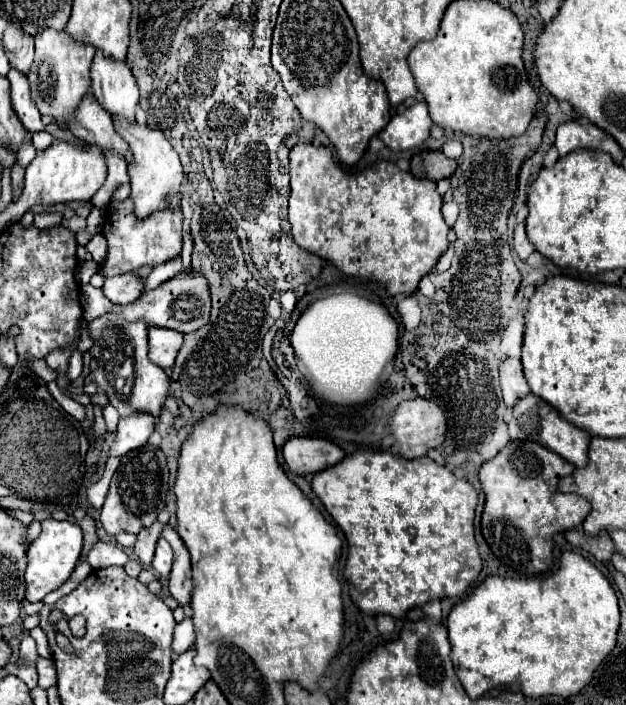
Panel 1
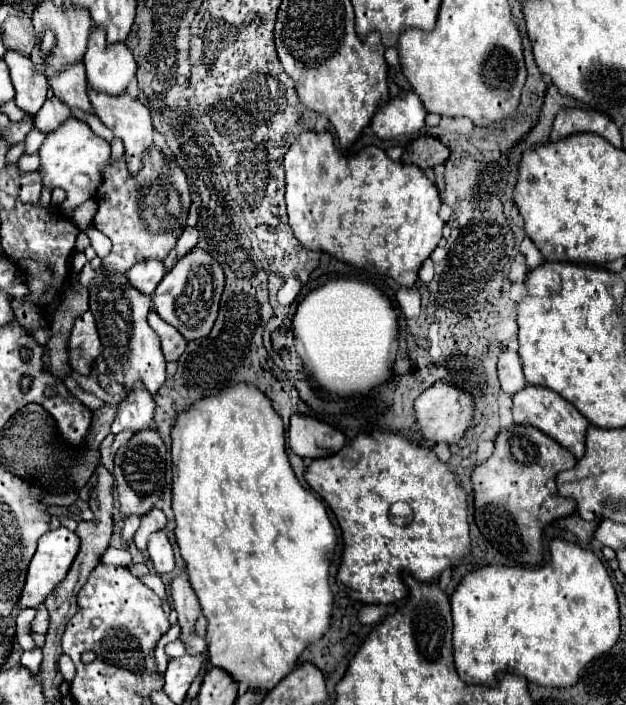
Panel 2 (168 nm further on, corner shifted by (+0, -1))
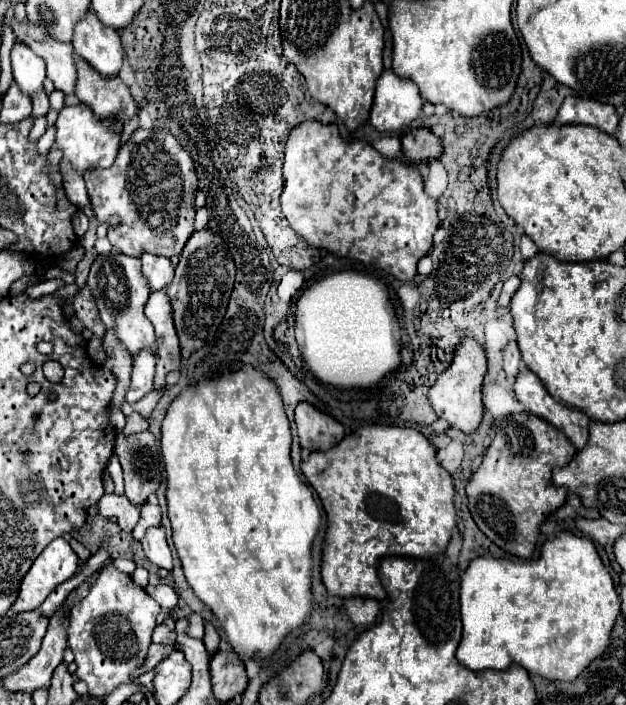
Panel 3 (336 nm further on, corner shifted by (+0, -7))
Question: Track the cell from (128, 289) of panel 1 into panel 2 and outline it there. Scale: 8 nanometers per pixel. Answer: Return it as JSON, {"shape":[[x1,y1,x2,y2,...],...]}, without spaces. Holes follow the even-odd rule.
{"shape":[[148,258,146,262,138,262,132,266,132,270,128,270,128,280,134,288,138,288,142,294,152,294,156,290,156,286,160,284,160,280,164,278,166,268,162,260,152,260]]}

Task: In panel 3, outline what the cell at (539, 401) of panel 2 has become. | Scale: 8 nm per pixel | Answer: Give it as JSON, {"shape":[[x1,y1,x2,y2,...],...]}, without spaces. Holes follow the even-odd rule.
{"shape":[[524,370,518,374,514,382,514,392,518,402,522,404,522,410,532,416,540,416,554,428,566,434,566,438,576,446,576,450,582,450,588,442,588,424,590,418,574,408,568,408,560,402,556,402,538,376,534,376,530,370]]}

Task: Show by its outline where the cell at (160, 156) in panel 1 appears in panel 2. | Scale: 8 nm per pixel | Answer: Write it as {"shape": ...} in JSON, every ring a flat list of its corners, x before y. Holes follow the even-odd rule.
{"shape":[[90,90,90,104,94,106,94,114,102,120,104,126,108,126,116,138,124,142,126,148,126,160,128,160,128,170,132,174,138,172,142,166,142,154,152,146,152,120,150,120,150,110,136,98,132,98,128,92,120,94,114,98,112,94,98,94,96,90]]}

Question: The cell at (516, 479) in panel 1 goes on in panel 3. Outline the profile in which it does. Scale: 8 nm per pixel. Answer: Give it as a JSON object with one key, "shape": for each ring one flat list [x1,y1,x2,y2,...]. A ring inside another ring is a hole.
{"shape":[[512,414,496,424,494,430,496,440,466,486,468,508,476,526,496,546,516,558,530,558,536,548,540,524,564,506,568,496,564,488,548,484,552,482,552,470,564,468,574,458,576,448,560,430,530,414]]}

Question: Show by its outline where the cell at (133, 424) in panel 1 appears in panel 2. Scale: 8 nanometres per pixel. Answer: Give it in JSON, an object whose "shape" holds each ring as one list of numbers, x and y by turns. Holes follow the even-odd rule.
{"shape":[[138,382,134,390,126,392,126,398,118,406,116,420,112,424,112,434,118,434,122,430,140,432,150,428,150,422,154,418,154,400,152,394]]}

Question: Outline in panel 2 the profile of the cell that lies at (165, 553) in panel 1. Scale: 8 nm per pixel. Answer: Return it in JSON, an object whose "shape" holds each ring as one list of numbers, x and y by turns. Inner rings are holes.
{"shape":[[158,530,150,536,148,552,150,552,150,560,158,574,166,574,166,572,174,570,174,552,172,552,172,546,170,546,164,530]]}

